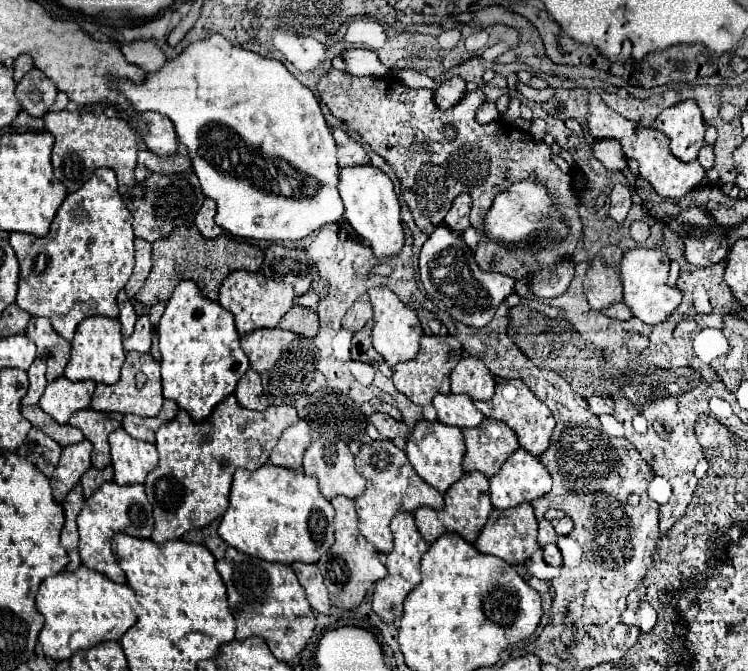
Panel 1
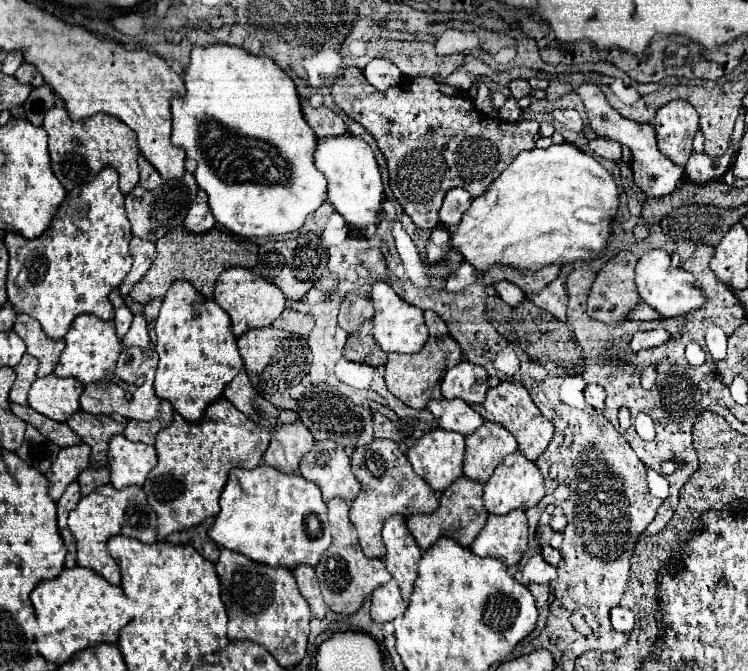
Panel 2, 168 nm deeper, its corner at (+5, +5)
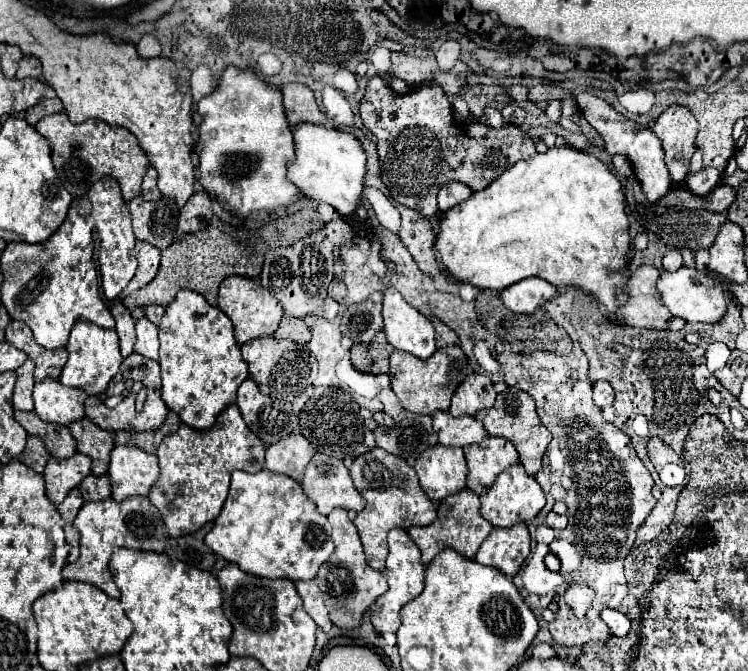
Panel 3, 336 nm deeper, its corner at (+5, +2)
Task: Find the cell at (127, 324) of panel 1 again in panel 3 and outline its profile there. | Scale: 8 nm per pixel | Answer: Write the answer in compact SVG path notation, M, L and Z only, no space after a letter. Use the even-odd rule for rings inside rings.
M118 300L114 306L112 306L112 316L116 318L116 332L118 332L118 338L120 338L120 352L122 352L122 358L128 358L130 352L134 352L134 318L130 316L130 310Z

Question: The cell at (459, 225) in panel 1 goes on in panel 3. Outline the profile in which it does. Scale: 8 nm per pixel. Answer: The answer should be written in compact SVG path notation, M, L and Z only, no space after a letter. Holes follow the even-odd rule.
M446 182L438 192L438 208L440 208L440 212L446 212L470 196L472 196L470 186L462 184L462 182Z

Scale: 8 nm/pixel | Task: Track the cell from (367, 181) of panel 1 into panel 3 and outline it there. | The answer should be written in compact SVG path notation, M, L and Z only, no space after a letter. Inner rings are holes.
M304 122L294 126L292 134L296 158L288 166L288 180L294 182L306 198L326 202L336 208L342 216L352 214L354 208L360 204L366 174L366 154L358 138L344 130Z

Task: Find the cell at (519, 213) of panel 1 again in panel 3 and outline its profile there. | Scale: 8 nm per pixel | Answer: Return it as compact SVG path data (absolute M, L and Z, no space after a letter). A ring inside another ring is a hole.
M564 146L564 148L550 148L546 154L534 154L528 160L520 160L516 162L512 168L508 168L502 176L498 176L490 186L486 186L484 190L474 192L466 202L460 202L458 206L450 208L446 214L442 214L440 218L440 232L436 236L436 244L434 244L438 258L446 270L446 276L452 282L468 282L480 290L504 290L506 286L516 284L518 280L530 278L530 276L538 276L554 286L574 286L580 290L586 290L588 294L592 294L598 304L602 304L606 308L608 314L616 314L618 308L626 302L628 294L626 294L626 282L628 282L628 274L624 274L624 270L628 268L628 250L630 250L630 234L628 234L628 218L624 212L624 192L620 186L620 180L608 170L608 166L604 162L600 162L594 154L586 154L580 152L576 148Z

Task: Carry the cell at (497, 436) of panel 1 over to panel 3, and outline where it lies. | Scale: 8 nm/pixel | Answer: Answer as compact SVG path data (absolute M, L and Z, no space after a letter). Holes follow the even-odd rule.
M486 436L478 446L466 446L464 454L468 462L468 488L478 496L490 490L500 472L520 462L516 448L496 436Z

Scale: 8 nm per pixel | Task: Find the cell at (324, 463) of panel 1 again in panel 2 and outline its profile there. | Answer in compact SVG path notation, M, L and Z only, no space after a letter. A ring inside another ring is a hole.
M336 441L314 443L300 461L300 475L320 485L324 501L332 497L352 501L360 493L360 483L350 471L350 457Z

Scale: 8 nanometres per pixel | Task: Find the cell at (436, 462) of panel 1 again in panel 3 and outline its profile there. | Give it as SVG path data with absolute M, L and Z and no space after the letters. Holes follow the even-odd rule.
M432 446L416 460L416 472L420 478L420 488L430 500L444 500L466 488L466 460L460 448Z

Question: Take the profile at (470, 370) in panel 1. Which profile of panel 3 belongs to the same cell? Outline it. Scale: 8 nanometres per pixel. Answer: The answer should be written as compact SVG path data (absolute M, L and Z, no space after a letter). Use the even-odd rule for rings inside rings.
M470 374L462 386L452 396L450 414L452 416L474 416L480 410L488 410L494 406L496 392L492 380L484 374Z

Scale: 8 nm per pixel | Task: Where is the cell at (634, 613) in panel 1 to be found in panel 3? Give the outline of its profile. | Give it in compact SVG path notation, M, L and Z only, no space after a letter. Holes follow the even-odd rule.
M604 608L602 610L602 620L608 624L608 628L612 630L614 636L626 636L630 630L630 618L618 610L612 608Z

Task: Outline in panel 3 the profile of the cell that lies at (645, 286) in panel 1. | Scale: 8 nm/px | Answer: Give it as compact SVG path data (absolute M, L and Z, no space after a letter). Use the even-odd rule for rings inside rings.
M678 268L676 272L662 272L658 280L658 290L662 294L662 302L668 306L672 316L680 316L688 322L708 322L716 324L726 314L726 306L732 300L728 290L722 284L714 284L714 278L708 272L700 272L696 268Z

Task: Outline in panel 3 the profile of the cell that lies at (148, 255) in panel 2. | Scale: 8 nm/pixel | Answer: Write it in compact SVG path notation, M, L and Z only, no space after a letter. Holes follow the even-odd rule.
M138 240L136 242L136 258L138 258L138 270L136 270L134 278L130 280L130 284L122 290L120 300L124 300L134 290L138 290L138 288L146 286L148 282L152 282L154 276L158 274L158 268L160 268L160 250L158 248Z

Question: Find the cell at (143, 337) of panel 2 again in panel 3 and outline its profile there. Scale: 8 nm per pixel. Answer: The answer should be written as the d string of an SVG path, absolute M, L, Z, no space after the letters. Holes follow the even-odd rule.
M148 318L136 322L136 346L134 350L146 358L158 360L158 328Z

